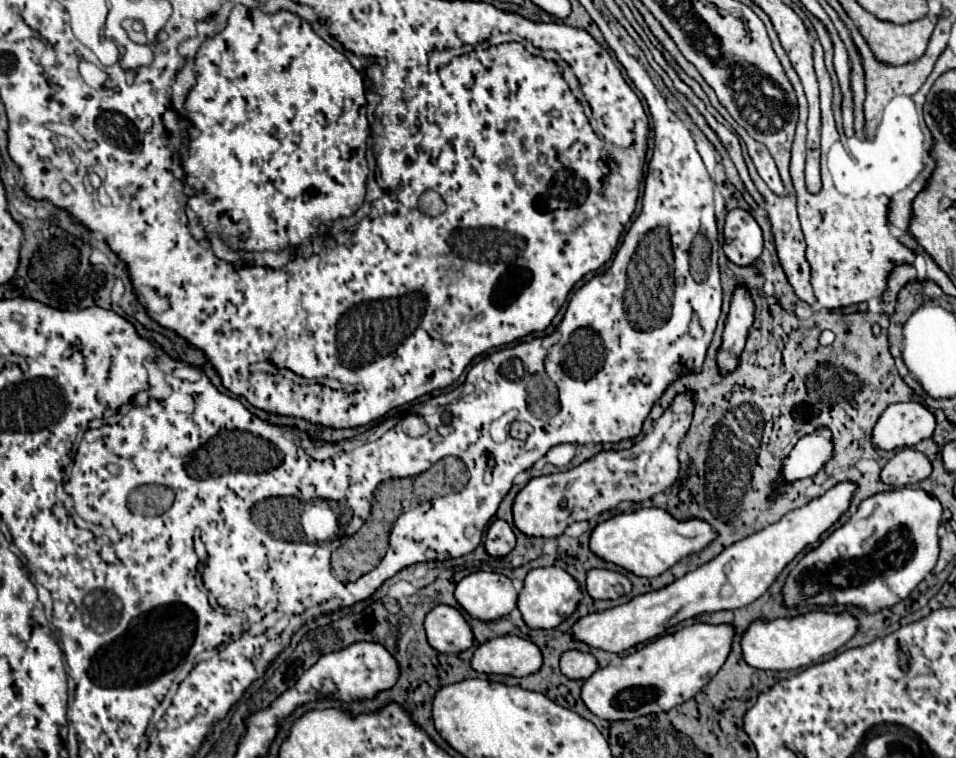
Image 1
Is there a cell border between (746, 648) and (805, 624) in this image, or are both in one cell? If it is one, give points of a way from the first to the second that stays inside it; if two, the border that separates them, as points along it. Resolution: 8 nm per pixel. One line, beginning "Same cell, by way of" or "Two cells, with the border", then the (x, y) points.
Same cell, by way of (751, 652)

